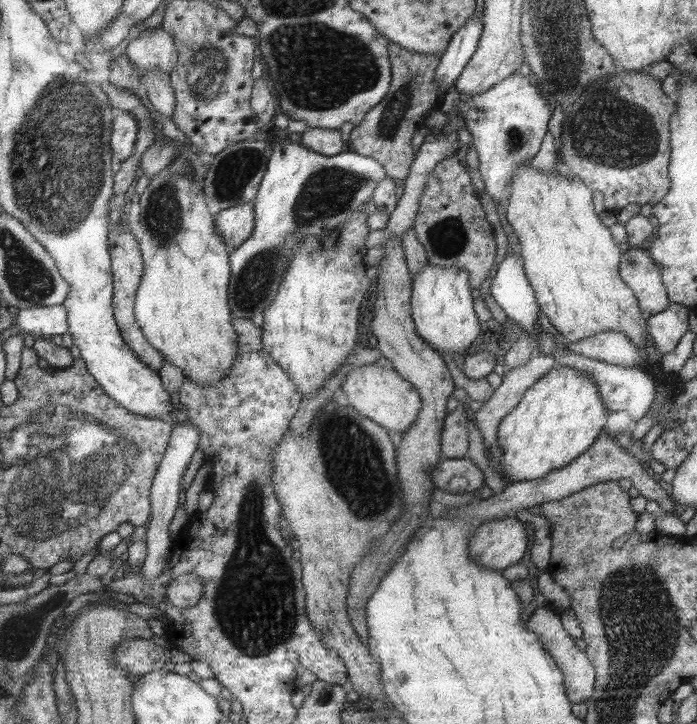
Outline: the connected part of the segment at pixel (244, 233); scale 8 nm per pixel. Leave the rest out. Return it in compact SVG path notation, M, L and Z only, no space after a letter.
M253 202L230 207L219 211L216 220L217 235L222 237L223 243L233 249L245 242L253 232Z

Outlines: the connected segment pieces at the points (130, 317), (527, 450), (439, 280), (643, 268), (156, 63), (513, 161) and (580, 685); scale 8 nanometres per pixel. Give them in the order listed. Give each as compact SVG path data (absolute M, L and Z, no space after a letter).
M118 222L113 232L109 233L109 252L111 253L111 270L113 273L113 316L115 316L117 328L137 358L145 363L151 371L159 372L163 366L164 356L156 348L151 347L141 332L140 325L136 323L135 298L137 287L140 286L141 275L143 275L143 257L140 254L139 244L135 237L131 236L129 228L125 223Z
M565 365L554 366L529 387L516 408L501 419L496 436L502 451L501 472L509 482L532 481L573 462L592 446L604 428L607 412L595 383L587 375Z
M429 263L412 276L413 324L417 335L439 353L463 353L479 334L479 322L471 306L469 279L466 270L438 268Z
M627 247L621 256L620 277L632 289L641 313L657 314L669 304L660 269L643 247Z
M160 26L152 32L143 31L141 36L129 41L124 53L139 72L159 69L169 74L179 58L173 36Z
M517 72L479 95L460 98L456 92L454 95L449 92L443 96L442 106L445 114L455 107L460 108L464 126L473 137L472 145L479 160L478 171L483 180L483 192L497 203L516 168L529 163L540 150L539 144L547 132L547 122L551 116L547 102L529 84L529 77L523 77Z
M547 604L536 608L529 618L529 621L526 623L526 629L528 632L532 632L540 638L545 651L549 652L549 655L555 660L555 664L558 666L562 676L564 676L564 688L569 701L579 703L583 702L585 698L589 698L595 690L593 674L596 674L596 672L593 672L593 665L588 656L585 656L585 654L573 644L573 640L563 632L557 610Z

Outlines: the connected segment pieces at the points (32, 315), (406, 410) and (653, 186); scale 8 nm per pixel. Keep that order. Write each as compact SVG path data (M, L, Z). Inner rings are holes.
M60 304L19 308L16 326L22 335L31 334L34 338L59 336L68 332L67 311Z
M374 363L363 365L349 371L340 388L349 401L349 406L359 415L369 417L369 420L375 421L381 427L395 430L400 434L409 429L411 423L417 419L417 412L420 411L420 394L395 369L377 366Z
M646 70L639 71L621 71L615 75L607 75L589 83L585 86L585 90L581 91L579 99L575 100L573 104L569 105L567 116L563 117L561 122L561 151L556 156L554 165L555 170L565 178L579 178L591 192L601 192L603 198L604 211L616 213L631 203L637 203L641 206L648 204L653 206L659 203L666 195L668 195L671 187L671 180L668 176L668 165L671 159L671 134L669 133L669 117L675 111L675 101L672 96L667 96L661 91L661 82L647 74Z

